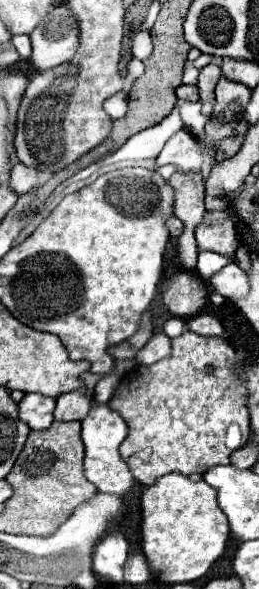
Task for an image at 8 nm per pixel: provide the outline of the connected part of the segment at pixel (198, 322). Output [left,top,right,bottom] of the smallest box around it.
[185,313,225,337]

